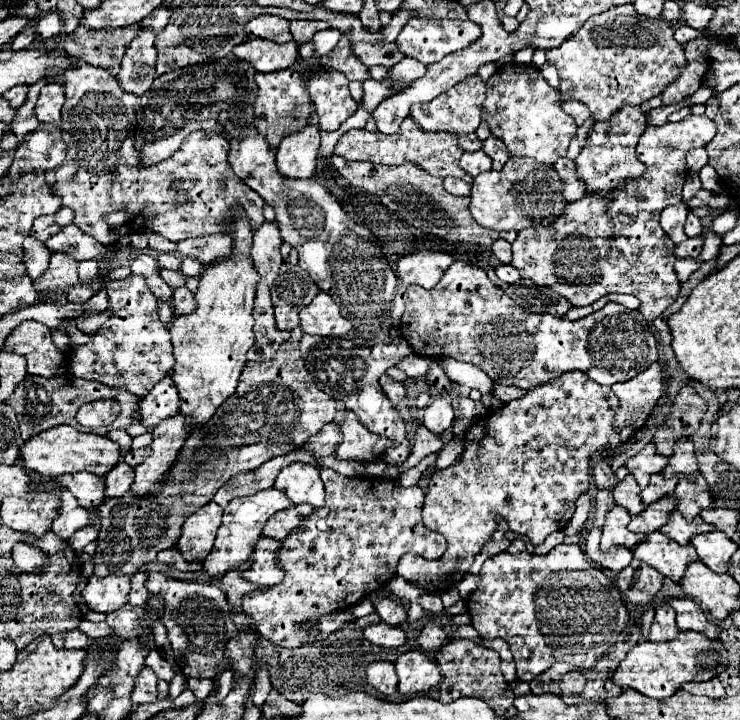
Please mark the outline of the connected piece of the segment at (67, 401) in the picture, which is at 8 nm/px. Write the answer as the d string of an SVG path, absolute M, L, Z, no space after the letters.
M27 376L19 386L17 386L17 392L13 392L13 396L7 400L7 404L17 412L17 420L19 420L19 428L21 428L21 438L23 440L31 440L33 436L49 430L49 428L55 428L55 426L61 426L61 424L69 424L73 426L75 430L85 430L77 420L75 420L75 414L77 410L87 404L87 402L93 402L93 400L99 400L99 398L111 398L111 396L117 396L117 400L123 402L123 412L119 414L117 422L115 422L115 428L127 428L133 420L133 412L139 408L137 406L137 398L135 396L129 396L129 392L123 392L123 390L115 390L115 388L109 388L105 384L97 384L93 380L79 380L79 378L73 378L73 376L57 376L57 378L41 378L41 376Z

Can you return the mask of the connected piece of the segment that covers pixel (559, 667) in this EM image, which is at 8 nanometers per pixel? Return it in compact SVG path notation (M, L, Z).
M555 664L553 668L549 668L547 672L543 672L543 674L539 674L537 678L533 678L533 682L531 682L531 690L535 692L535 694L543 694L543 692L551 692L551 694L561 694L559 690L559 680L561 680L561 676L563 676L563 672L569 672L571 668L567 666L567 664Z

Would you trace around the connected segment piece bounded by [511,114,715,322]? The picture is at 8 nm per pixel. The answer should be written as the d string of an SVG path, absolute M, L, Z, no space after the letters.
M705 114L689 115L683 122L647 126L639 144L637 158L645 164L645 172L637 180L619 184L605 198L601 194L587 192L581 200L571 202L569 216L561 216L551 228L525 228L513 242L513 266L519 270L521 278L533 280L537 286L549 286L561 296L565 296L573 306L589 306L607 294L633 294L641 300L639 312L647 322L663 314L679 294L679 280L673 270L673 242L665 236L659 214L665 206L681 202L681 190L687 180L685 152L705 146L715 136L715 124Z

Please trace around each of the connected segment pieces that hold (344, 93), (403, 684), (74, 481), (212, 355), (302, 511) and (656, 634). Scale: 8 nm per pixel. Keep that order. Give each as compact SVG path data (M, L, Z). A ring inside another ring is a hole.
M321 68L313 74L305 74L305 82L323 132L337 130L351 114L355 114L357 102L351 98L347 78L341 72Z
M405 652L395 660L397 676L399 676L399 694L415 696L429 692L433 686L441 682L441 672L433 660L429 660L421 652Z
M87 472L73 474L73 476L59 476L59 478L53 478L53 482L61 488L69 488L69 492L75 496L77 504L87 510L95 510L97 504L101 504L105 500L103 498L105 480L97 478L97 476L89 476Z
M235 208L235 212L237 220L231 222L231 236L235 242L233 256L227 262L207 266L203 270L199 290L195 292L197 310L193 314L177 316L169 328L175 356L175 368L171 376L181 398L179 414L187 416L193 428L205 424L205 420L209 420L217 408L235 392L247 362L245 354L255 342L253 300L257 272L253 272L253 264L249 264L249 240L253 240L253 232L241 208Z
M297 504L295 508L289 508L285 512L277 512L265 524L263 536L275 538L275 540L285 540L293 530L297 530L299 522L305 520L311 512L313 512L313 506L309 506L309 504Z
M661 604L655 610L655 618L653 618L647 640L649 642L669 642L677 634L679 634L679 628L675 624L675 610L669 604Z

